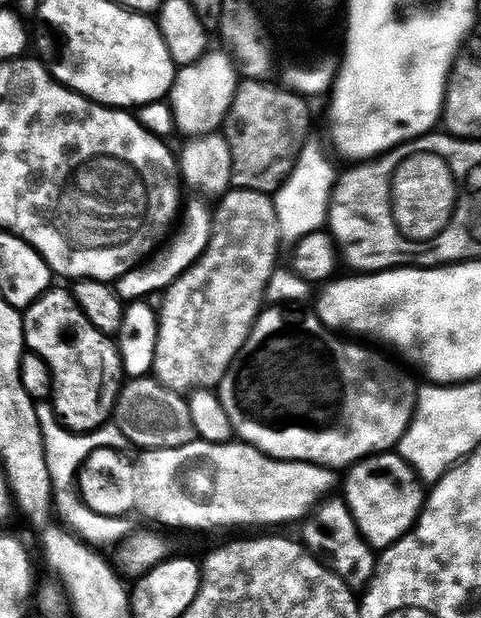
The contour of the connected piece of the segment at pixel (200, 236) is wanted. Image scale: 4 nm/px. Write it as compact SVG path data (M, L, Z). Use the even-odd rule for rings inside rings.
M192 206L187 210L188 207L183 211L182 221L167 244L161 245L151 258L141 262L139 266L135 266L130 272L126 272L122 277L116 279L114 283L116 295L125 304L148 300L151 299L151 294L158 293L157 295L159 295L161 292L167 291L168 287L174 285L206 252L212 235L213 211L207 210L204 206Z

